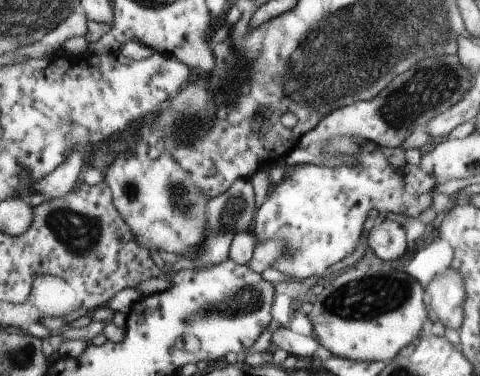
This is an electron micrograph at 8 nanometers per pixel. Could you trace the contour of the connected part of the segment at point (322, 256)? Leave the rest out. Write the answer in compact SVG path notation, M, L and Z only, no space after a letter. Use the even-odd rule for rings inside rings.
M363 140L362 153L354 156L360 164L350 169L311 164L286 167L285 180L270 188L253 221L256 241L283 239L289 246L289 252L274 264L273 269L299 281L315 274L324 275L327 268L353 253L372 209L379 210L379 220L382 220L387 213L403 214L413 207L416 195L406 188L402 171L392 169L379 148Z

